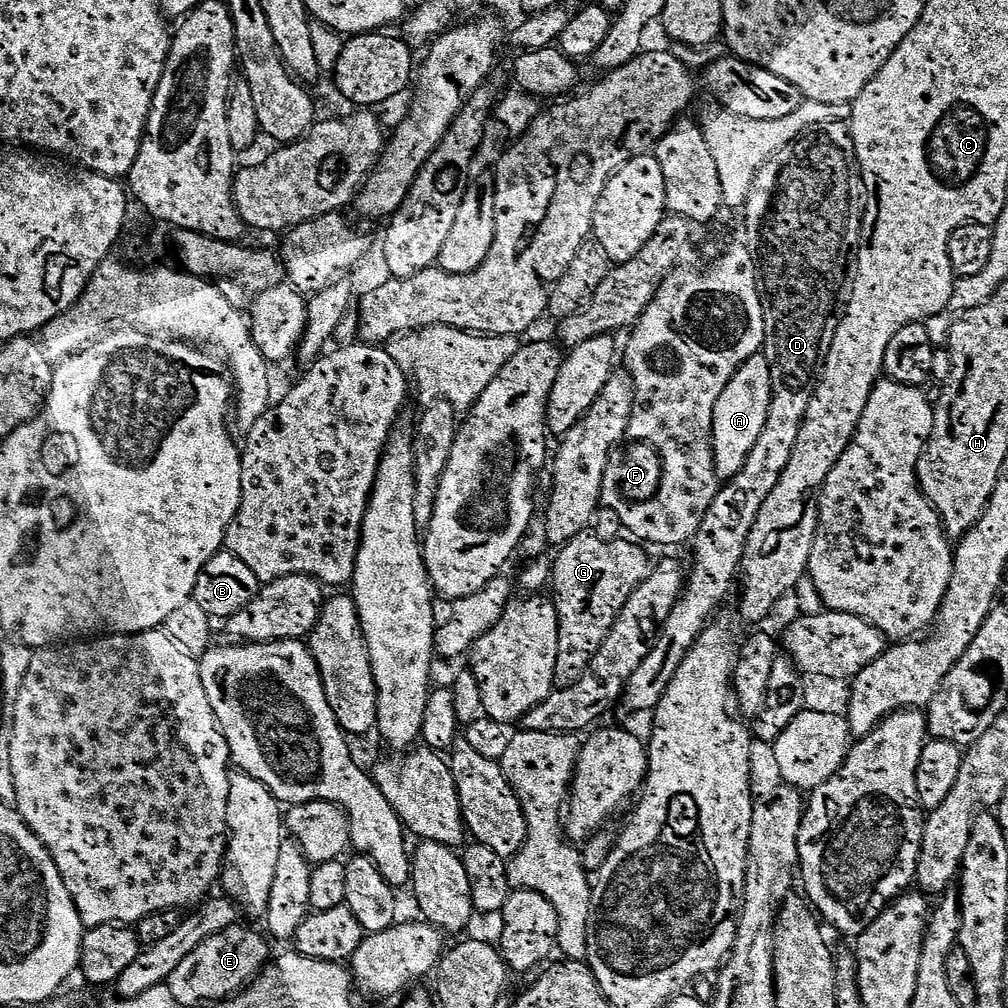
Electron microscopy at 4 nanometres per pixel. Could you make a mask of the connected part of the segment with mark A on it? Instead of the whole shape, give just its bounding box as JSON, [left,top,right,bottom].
[712,354,772,482]

